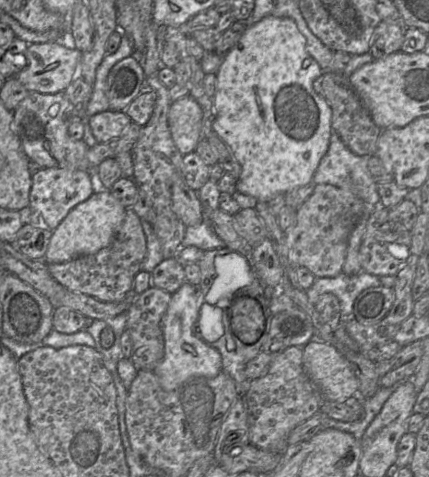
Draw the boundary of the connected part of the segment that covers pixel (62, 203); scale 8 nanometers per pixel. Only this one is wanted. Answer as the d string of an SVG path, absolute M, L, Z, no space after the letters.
M40 168L40 169L36 169L36 170L34 170L33 175L32 175L32 187L30 190L29 208L28 209L21 209L18 211L24 216L24 224L29 223L29 224L31 224L35 227L41 228L41 229L54 231L59 226L59 224L65 219L65 217L68 215L68 213L74 207L76 207L78 204L89 199L92 196L92 194L95 192L103 192L104 190L109 190L109 189L101 189L101 186L103 186L103 184L97 185L97 183L96 183L96 174L91 175L90 173L88 173L86 171L71 170L71 169L65 169L65 168Z

